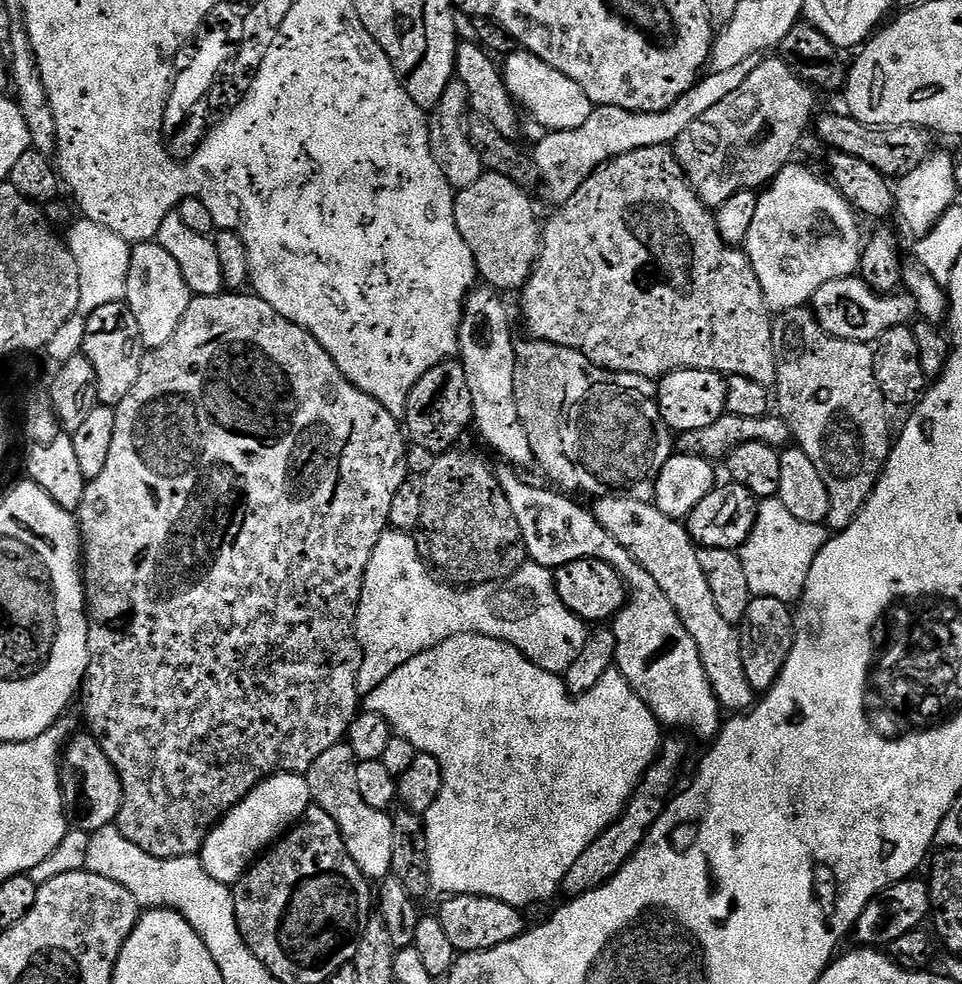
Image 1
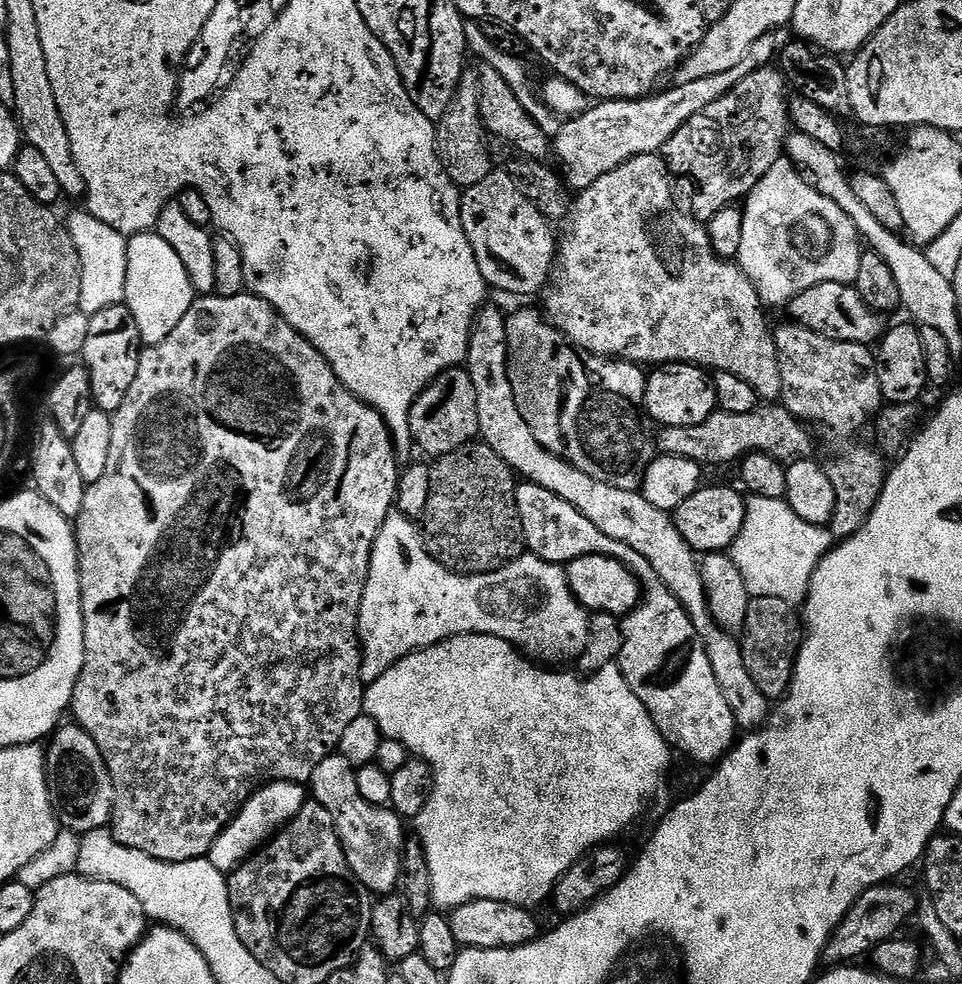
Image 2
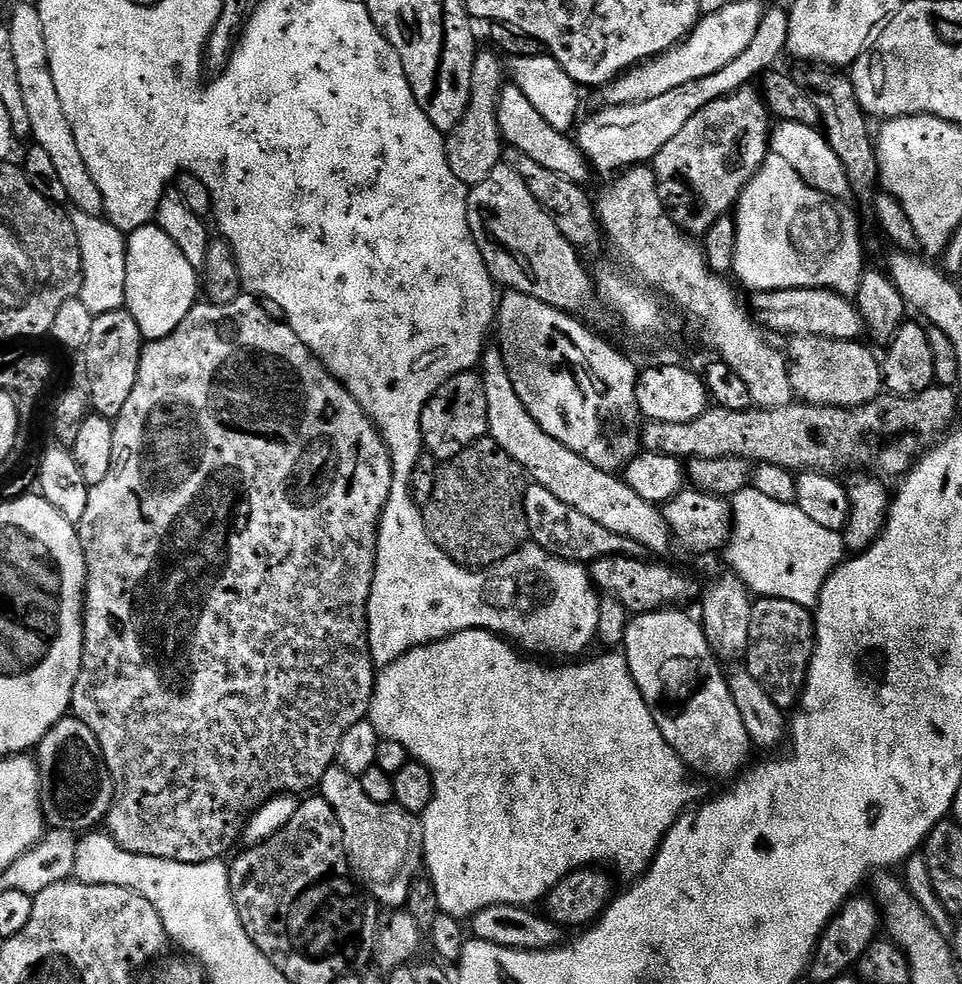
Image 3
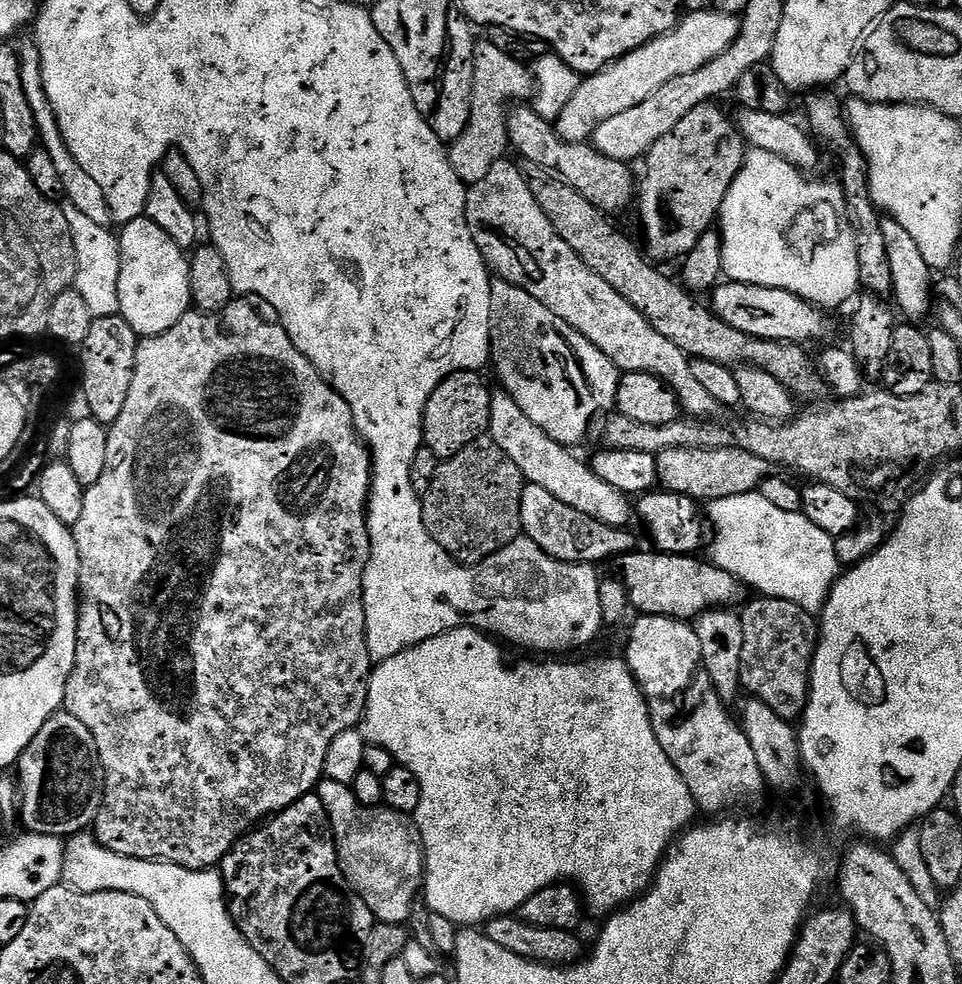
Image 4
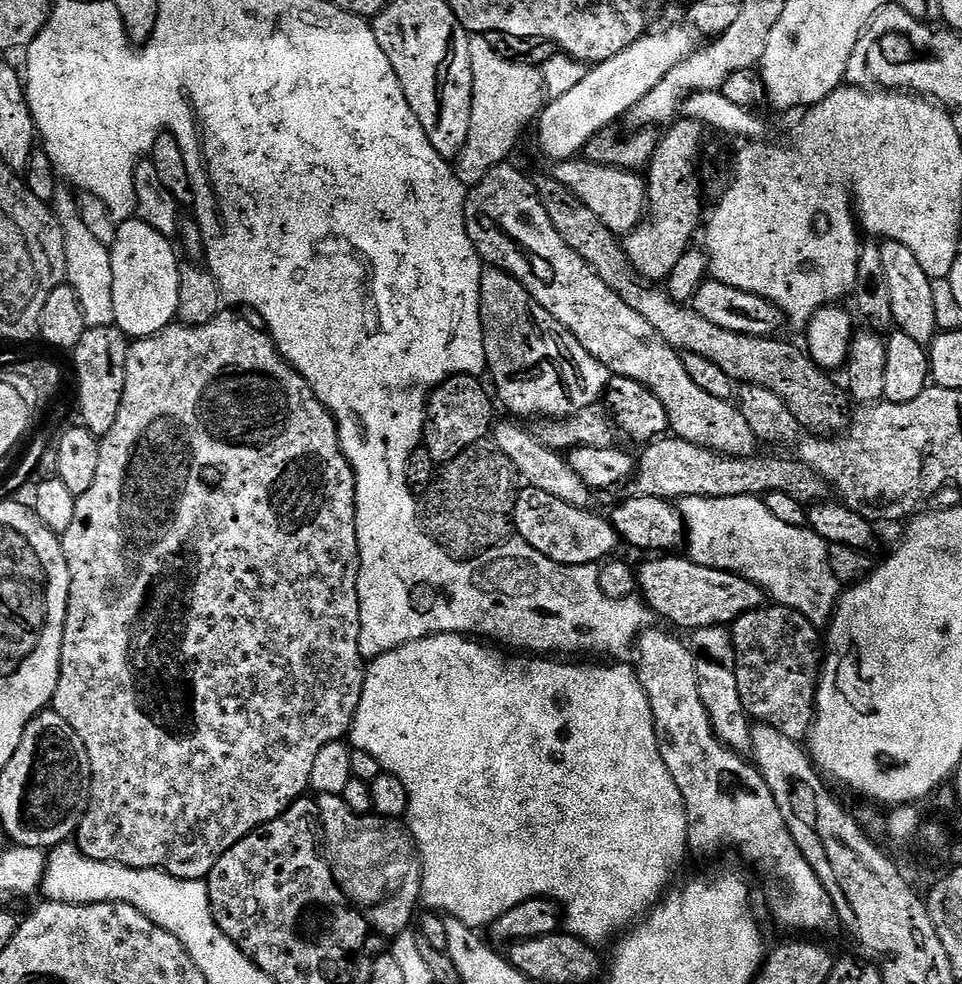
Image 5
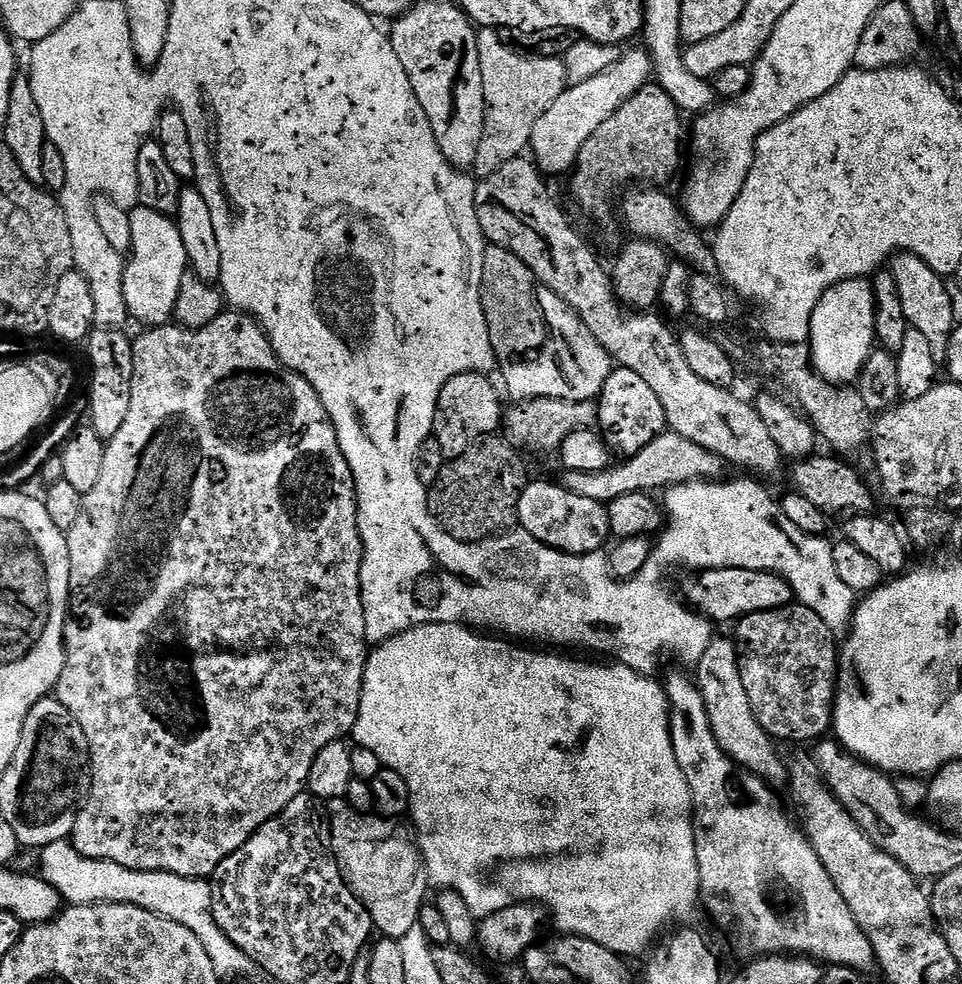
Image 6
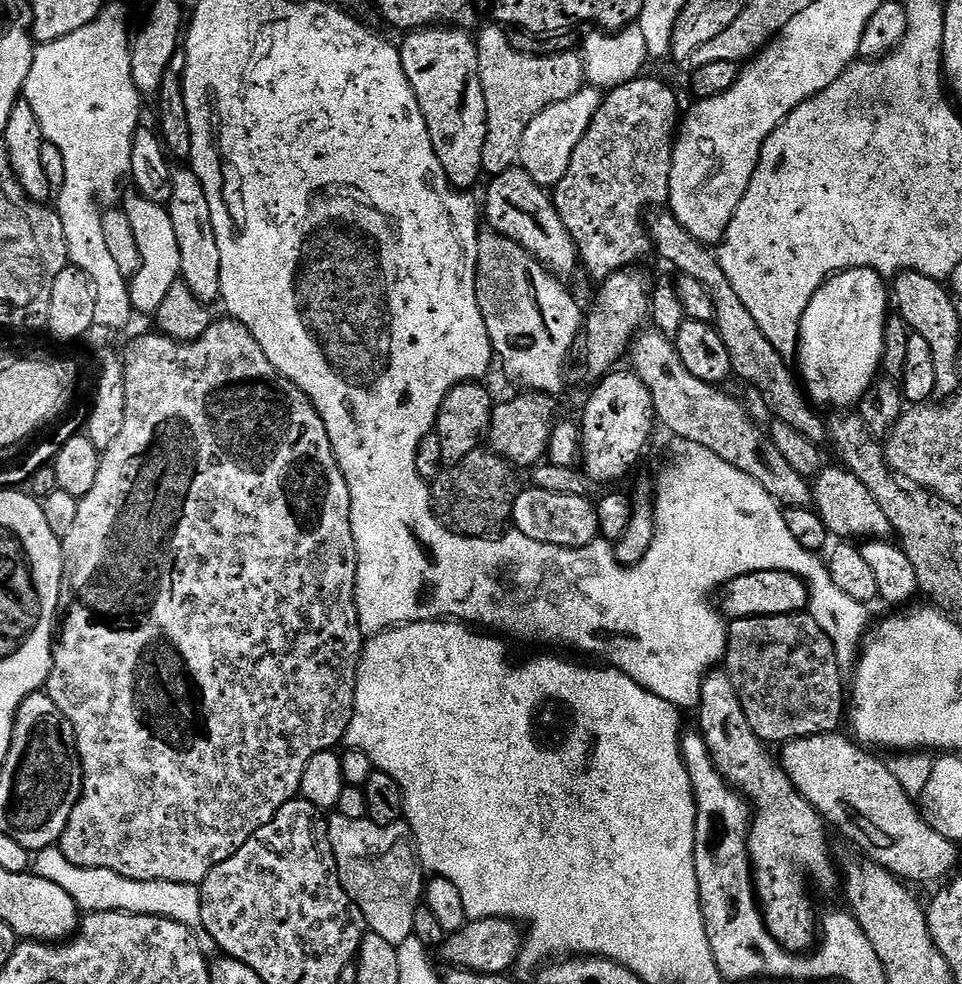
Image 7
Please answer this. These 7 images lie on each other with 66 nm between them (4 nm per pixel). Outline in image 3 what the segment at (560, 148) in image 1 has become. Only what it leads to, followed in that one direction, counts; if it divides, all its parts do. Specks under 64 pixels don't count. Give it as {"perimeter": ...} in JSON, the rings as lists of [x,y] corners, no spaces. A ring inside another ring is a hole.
{"perimeter":[[[769,7],[758,26],[758,32],[754,34],[754,40],[750,42],[750,46],[746,46],[746,50],[742,50],[742,54],[738,54],[738,58],[734,58],[734,62],[730,62],[730,66],[722,66],[722,70],[718,70],[718,74],[710,74],[710,78],[698,78],[698,82],[686,82],[686,86],[678,86],[678,90],[670,90],[670,94],[661,94],[659,98],[650,98],[646,102],[637,104],[613,104],[601,107],[601,112],[594,113],[584,125],[581,123],[575,129],[574,143],[595,171],[597,168],[600,172],[619,174],[630,168],[647,165],[656,157],[658,150],[662,150],[662,146],[666,146],[666,142],[670,142],[670,138],[674,138],[674,134],[679,134],[682,126],[686,126],[686,122],[690,122],[690,118],[694,118],[694,114],[702,110],[702,106],[710,106],[710,102],[721,100],[723,96],[731,96],[740,88],[751,85],[755,76],[756,79],[763,77],[765,72],[775,69],[776,59],[780,55],[782,57],[785,55],[787,45],[788,12],[785,9]]]}

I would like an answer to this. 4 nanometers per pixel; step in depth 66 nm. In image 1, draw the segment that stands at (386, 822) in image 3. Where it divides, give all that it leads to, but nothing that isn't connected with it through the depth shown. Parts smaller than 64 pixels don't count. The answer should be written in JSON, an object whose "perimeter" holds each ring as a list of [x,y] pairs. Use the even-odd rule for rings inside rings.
{"perimeter":[[[346,742],[330,746],[306,773],[315,807],[326,810],[340,827],[346,850],[354,858],[354,866],[362,870],[369,882],[381,882],[392,872],[395,822],[387,811],[368,806],[358,790],[358,761],[354,750]]]}

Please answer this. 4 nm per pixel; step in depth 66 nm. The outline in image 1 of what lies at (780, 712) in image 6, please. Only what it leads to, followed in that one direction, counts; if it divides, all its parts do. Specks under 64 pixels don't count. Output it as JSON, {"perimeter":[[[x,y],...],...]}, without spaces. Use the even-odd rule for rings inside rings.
{"perimeter":[[[753,596],[750,606],[746,606],[744,623],[739,625],[742,642],[742,666],[746,666],[746,678],[757,694],[769,692],[774,682],[782,674],[790,658],[790,650],[796,641],[796,622],[793,609],[778,598]]]}

